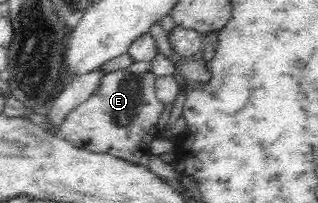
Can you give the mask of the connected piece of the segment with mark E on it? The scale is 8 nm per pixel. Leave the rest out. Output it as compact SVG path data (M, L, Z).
M134 61L128 68L107 73L96 92L68 113L58 134L76 148L101 155L109 154L114 158L138 164L141 156L149 155L152 140L161 136L158 120L162 109L163 103L155 94L155 76L150 70L150 63Z

